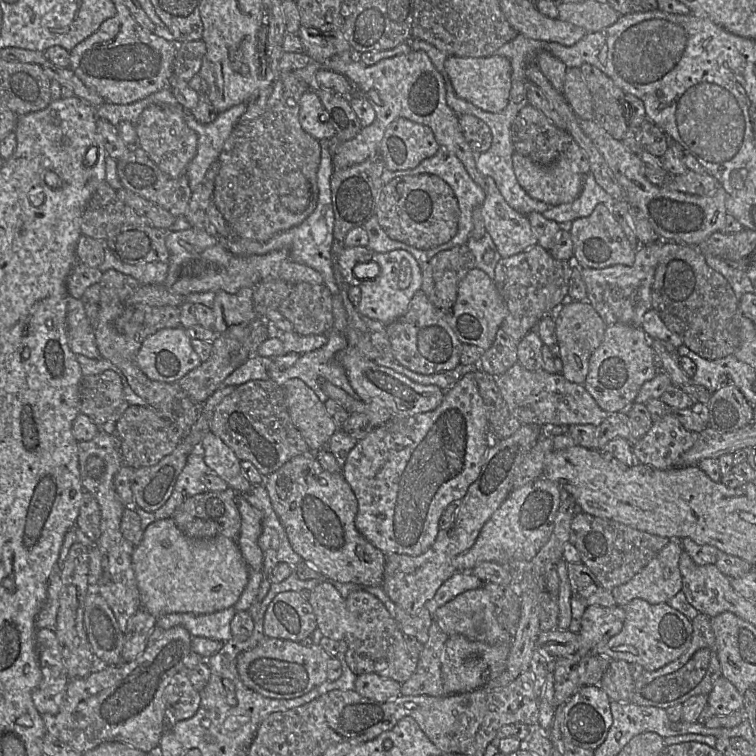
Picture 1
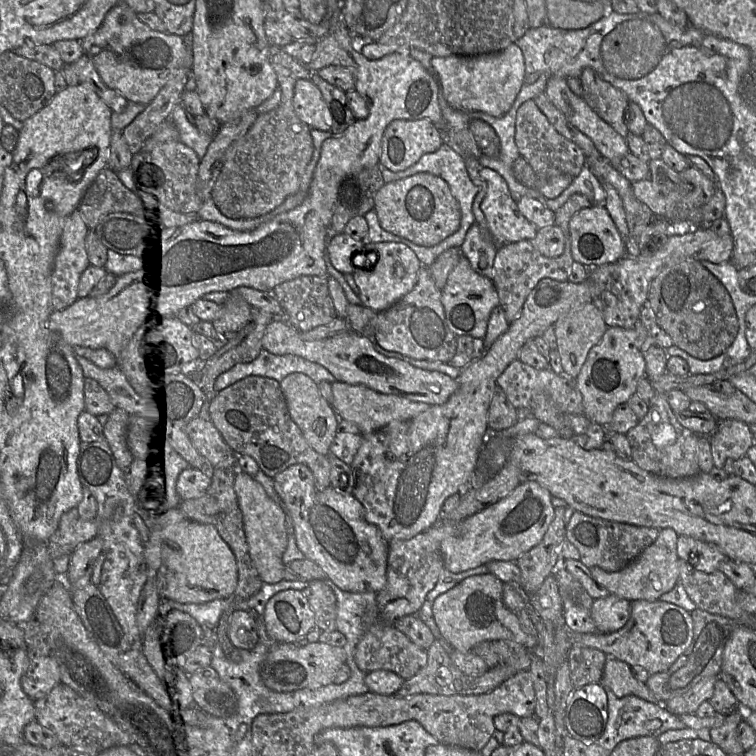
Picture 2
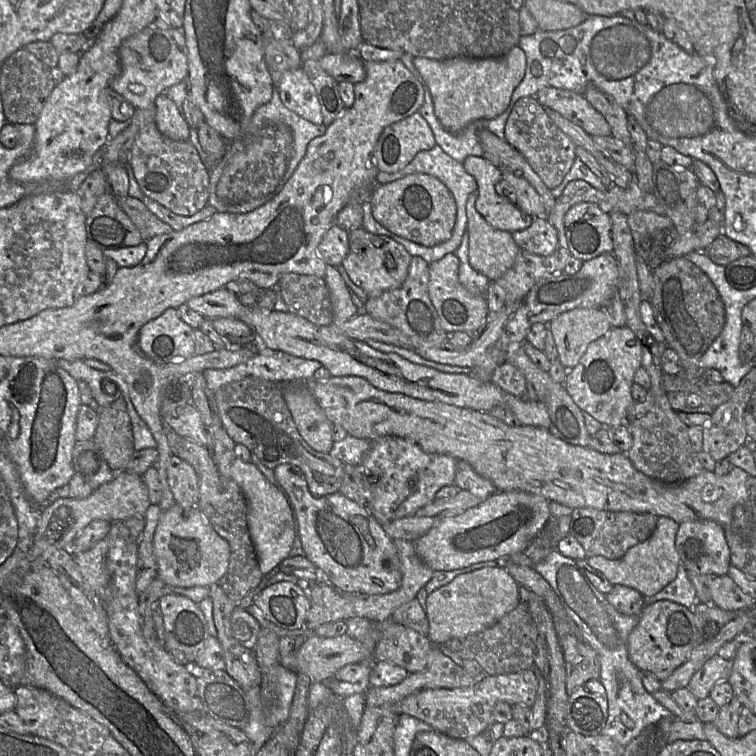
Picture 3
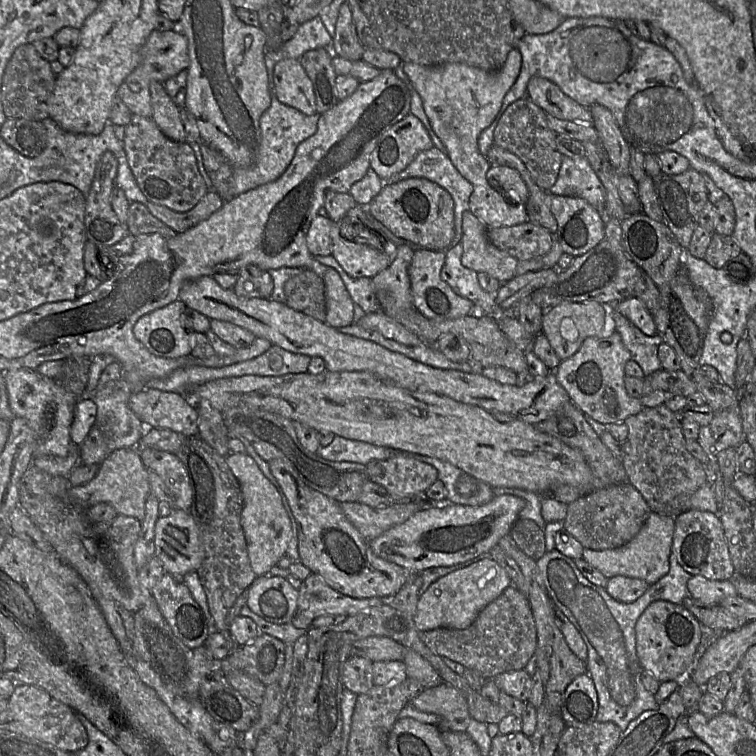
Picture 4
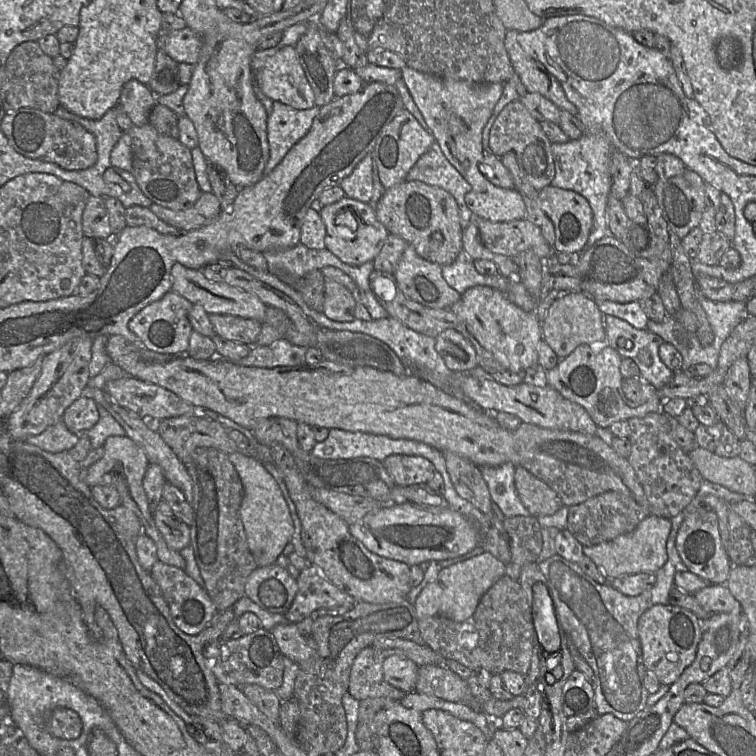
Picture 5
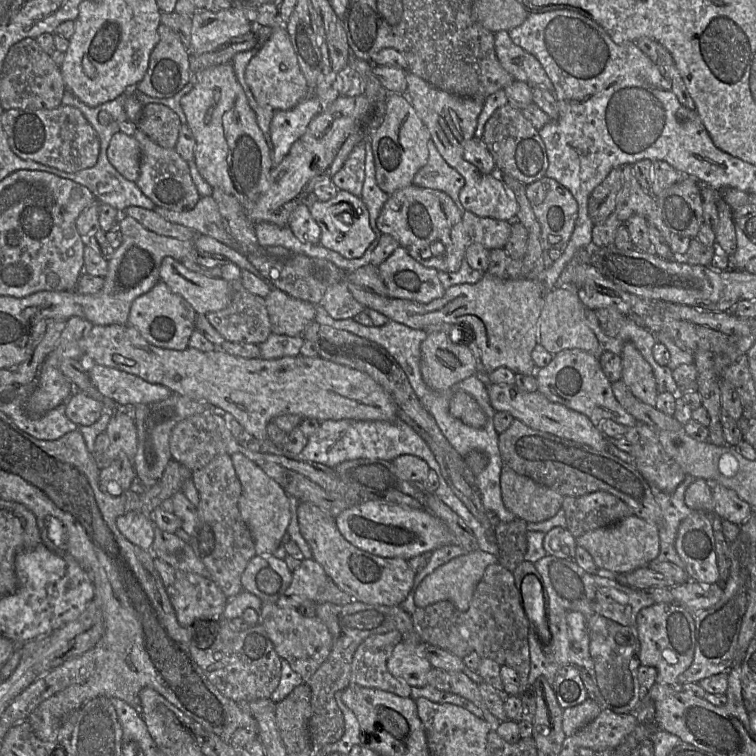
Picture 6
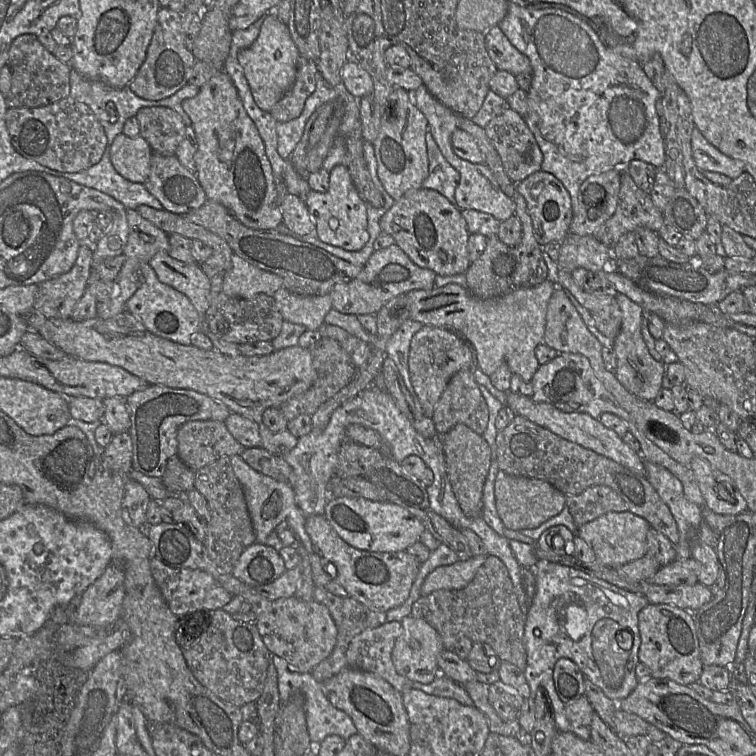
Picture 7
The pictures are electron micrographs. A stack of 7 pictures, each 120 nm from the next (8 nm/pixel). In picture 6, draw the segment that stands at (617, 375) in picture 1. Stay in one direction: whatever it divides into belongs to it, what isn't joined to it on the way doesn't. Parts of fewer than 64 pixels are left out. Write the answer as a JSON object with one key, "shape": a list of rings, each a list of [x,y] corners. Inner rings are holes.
{"shape":[[[631,341],[624,344],[620,356],[622,359],[621,379],[636,398],[655,407],[659,393],[651,365]],[[568,349],[554,355],[552,361],[536,370],[537,391],[550,401],[587,415],[599,427],[606,419],[612,419],[626,427],[637,424],[637,419],[628,413],[616,399],[612,382],[604,373],[600,361],[592,354],[580,349]]]}

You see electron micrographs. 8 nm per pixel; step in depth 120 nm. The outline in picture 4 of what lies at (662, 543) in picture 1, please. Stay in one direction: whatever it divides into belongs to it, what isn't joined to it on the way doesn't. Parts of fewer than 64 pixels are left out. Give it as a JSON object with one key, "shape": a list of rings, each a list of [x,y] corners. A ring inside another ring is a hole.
{"shape":[[[630,483],[606,486],[580,497],[567,506],[564,530],[591,550],[619,548],[630,542],[652,513],[641,493]]]}

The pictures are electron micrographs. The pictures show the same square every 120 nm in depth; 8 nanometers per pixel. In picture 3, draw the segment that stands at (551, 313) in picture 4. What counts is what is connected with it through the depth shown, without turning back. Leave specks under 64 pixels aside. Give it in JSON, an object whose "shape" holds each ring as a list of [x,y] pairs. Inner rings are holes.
{"shape":[[[575,308],[546,324],[551,333],[559,363],[567,372],[575,367],[588,345],[610,328],[607,316],[599,308]]]}

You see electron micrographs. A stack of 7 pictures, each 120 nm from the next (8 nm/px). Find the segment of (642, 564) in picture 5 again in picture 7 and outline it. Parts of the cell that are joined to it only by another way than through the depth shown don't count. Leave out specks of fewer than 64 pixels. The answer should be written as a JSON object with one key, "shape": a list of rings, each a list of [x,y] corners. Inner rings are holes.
{"shape":[[[629,510],[609,512],[581,526],[577,534],[595,552],[599,564],[617,568],[646,555],[646,537],[650,524]]]}

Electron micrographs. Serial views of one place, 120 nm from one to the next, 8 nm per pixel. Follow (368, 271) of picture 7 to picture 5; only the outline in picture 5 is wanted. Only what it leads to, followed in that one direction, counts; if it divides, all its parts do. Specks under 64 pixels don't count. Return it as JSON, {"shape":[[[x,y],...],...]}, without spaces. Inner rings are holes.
{"shape":[[[409,245],[393,276],[408,298],[430,308],[450,309],[461,298],[443,278],[442,266],[423,259]],[[325,279],[323,313],[329,319],[339,322],[354,320],[357,302],[355,295],[344,285]]]}

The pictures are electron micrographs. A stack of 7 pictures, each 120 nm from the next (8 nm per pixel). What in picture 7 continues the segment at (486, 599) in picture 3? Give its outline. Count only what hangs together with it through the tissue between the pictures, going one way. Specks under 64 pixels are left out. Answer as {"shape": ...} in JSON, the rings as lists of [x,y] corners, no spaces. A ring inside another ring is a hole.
{"shape":[[[487,555],[472,556],[468,560],[439,566],[425,578],[421,587],[421,596],[436,590],[460,590],[474,578],[477,570],[485,562]]]}

